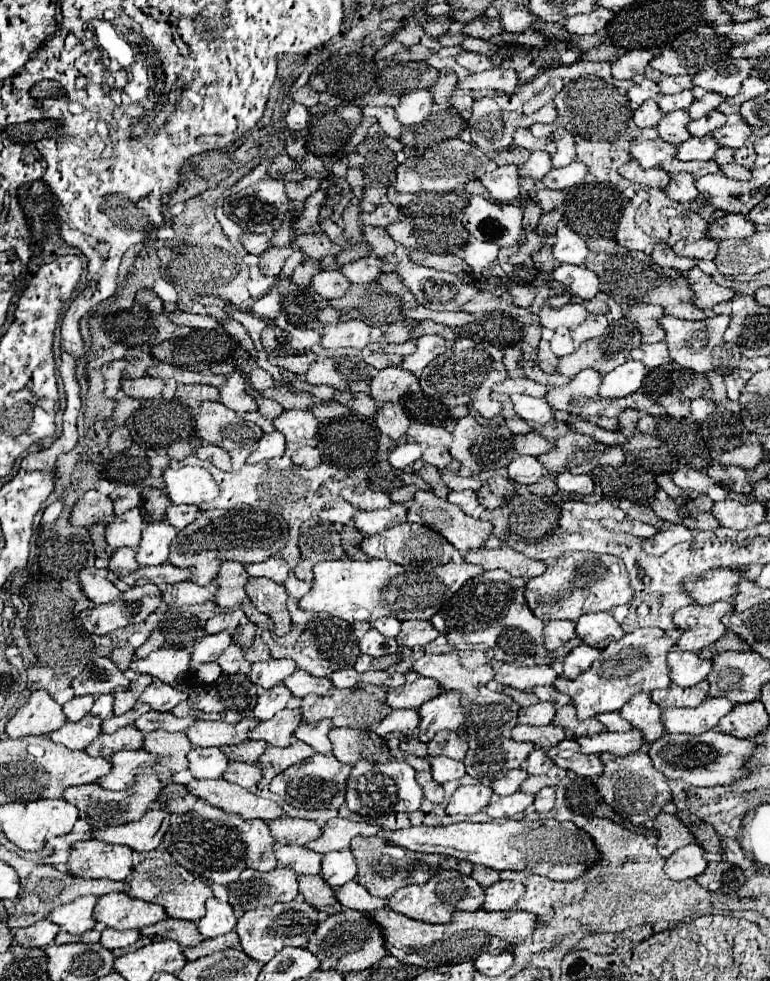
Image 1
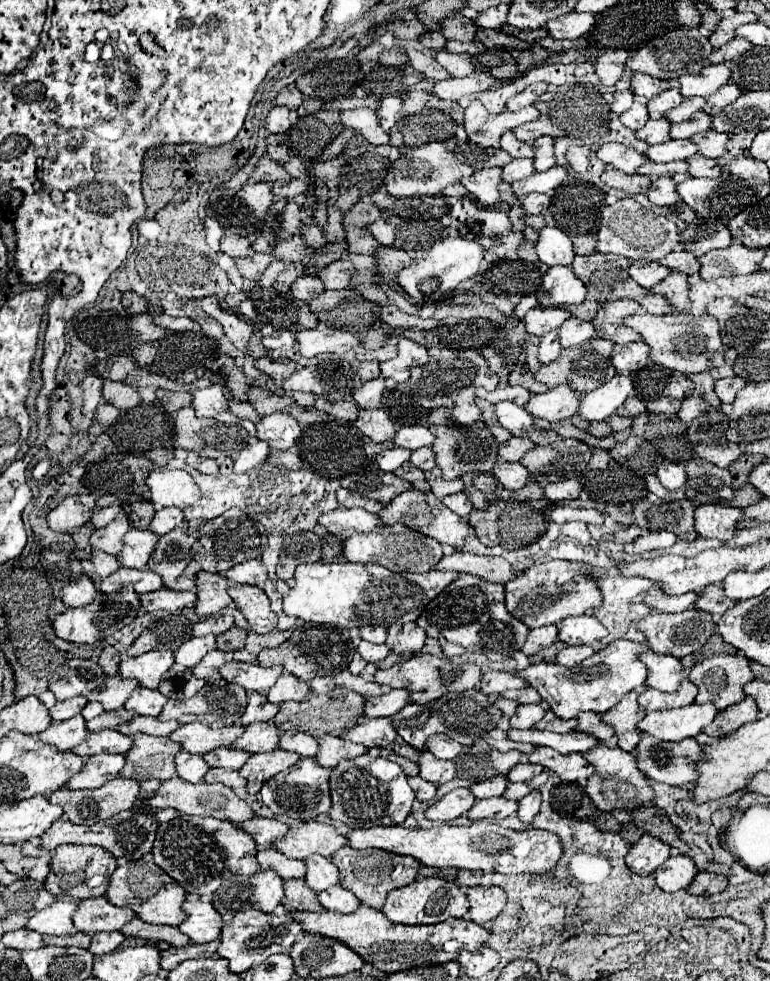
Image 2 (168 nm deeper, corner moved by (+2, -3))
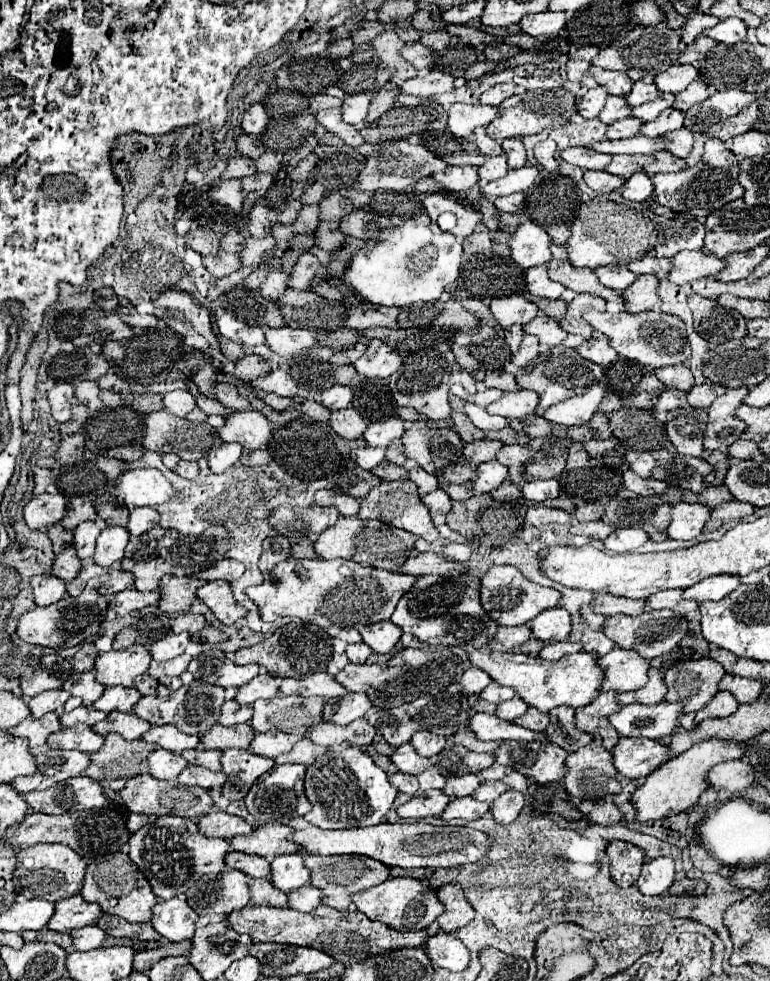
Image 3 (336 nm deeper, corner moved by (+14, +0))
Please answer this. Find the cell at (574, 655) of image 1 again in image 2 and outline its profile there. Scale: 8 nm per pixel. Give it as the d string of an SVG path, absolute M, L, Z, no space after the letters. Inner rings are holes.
M565 647L563 651L557 653L557 663L563 667L575 667L579 665L583 659L591 657L595 653L593 647Z

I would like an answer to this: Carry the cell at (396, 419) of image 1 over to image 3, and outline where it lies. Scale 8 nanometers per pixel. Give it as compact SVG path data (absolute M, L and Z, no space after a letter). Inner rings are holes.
M343 408L343 410L331 412L329 426L337 432L337 436L341 436L345 440L355 440L355 438L363 436L363 432L367 428L367 420L361 418L357 410Z

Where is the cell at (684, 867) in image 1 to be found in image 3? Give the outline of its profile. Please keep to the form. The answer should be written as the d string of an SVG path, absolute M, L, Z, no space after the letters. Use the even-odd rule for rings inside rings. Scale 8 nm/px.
M655 858L643 864L641 876L635 882L639 892L645 896L659 896L675 880L675 862L671 858Z

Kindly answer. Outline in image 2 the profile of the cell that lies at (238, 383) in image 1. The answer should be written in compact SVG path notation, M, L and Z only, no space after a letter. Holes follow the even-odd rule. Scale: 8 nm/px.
M213 383L207 389L193 391L193 409L199 417L217 417L221 411L227 411L227 397L225 387Z

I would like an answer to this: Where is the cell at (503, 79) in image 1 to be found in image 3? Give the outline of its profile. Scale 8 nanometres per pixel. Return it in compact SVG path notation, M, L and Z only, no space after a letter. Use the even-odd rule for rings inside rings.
M431 70L425 76L415 76L411 80L405 80L399 84L401 94L413 94L421 98L429 98L441 92L453 90L453 76L443 70Z

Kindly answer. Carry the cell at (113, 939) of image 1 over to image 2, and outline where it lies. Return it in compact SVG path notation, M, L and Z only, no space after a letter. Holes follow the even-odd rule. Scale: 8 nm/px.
M113 931L113 933L95 933L89 945L89 951L93 955L105 955L115 951L117 947L121 947L121 943L125 941L125 935L121 931Z

